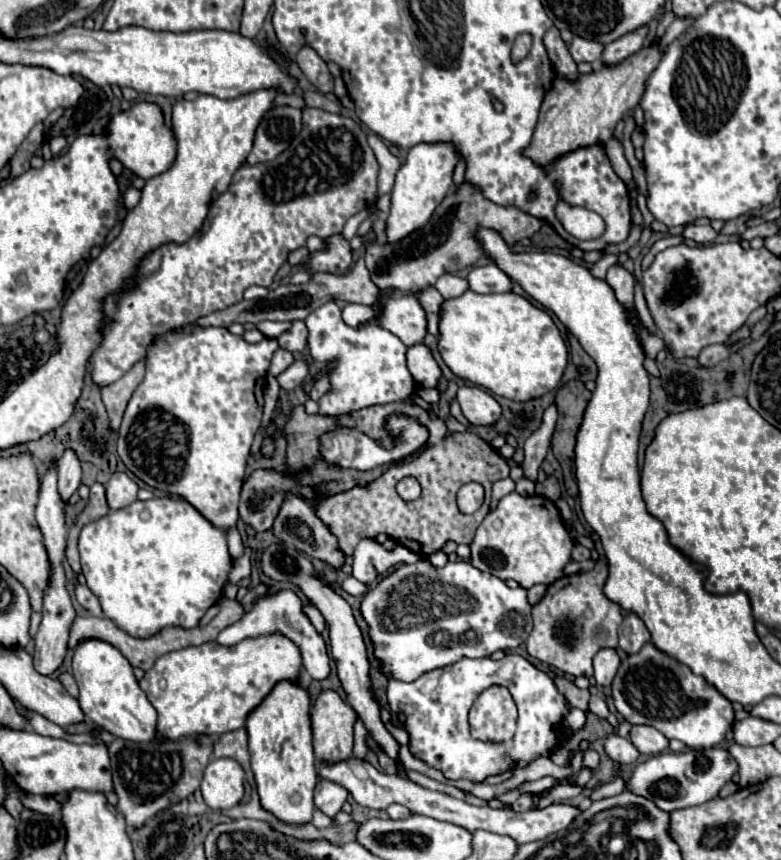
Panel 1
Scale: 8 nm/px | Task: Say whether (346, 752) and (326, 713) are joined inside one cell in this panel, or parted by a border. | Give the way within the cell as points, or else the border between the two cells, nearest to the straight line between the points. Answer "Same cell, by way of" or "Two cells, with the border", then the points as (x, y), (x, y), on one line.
Same cell, by way of (336, 723)

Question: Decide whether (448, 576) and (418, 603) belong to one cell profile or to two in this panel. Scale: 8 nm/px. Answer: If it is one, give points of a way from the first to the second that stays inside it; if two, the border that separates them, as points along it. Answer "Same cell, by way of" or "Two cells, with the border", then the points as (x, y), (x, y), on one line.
Same cell, by way of (424, 580)

